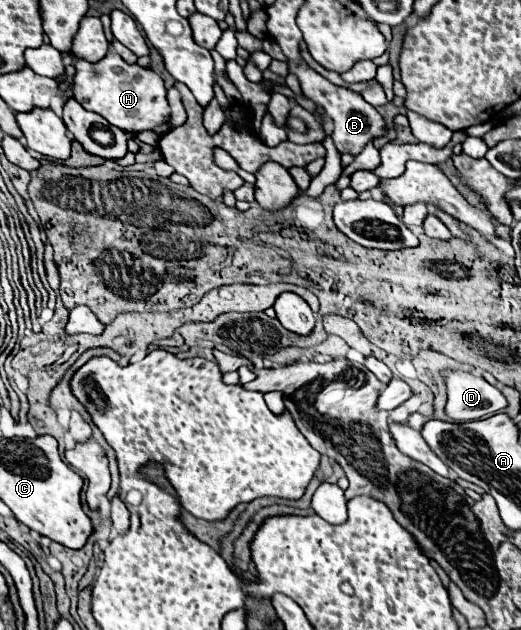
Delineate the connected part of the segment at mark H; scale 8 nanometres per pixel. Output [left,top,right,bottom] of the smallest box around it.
[72,52,170,136]

